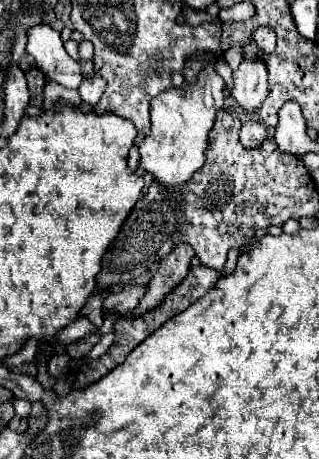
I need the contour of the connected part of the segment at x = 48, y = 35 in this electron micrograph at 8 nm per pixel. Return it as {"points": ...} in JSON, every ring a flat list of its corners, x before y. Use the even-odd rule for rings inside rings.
{"points":[[38,25,36,29,32,27,28,33,28,47,26,51,36,59,36,67,52,81,68,87,68,89,78,89,82,75,80,75,80,65,74,61,60,39,60,33,54,31,48,25]]}

